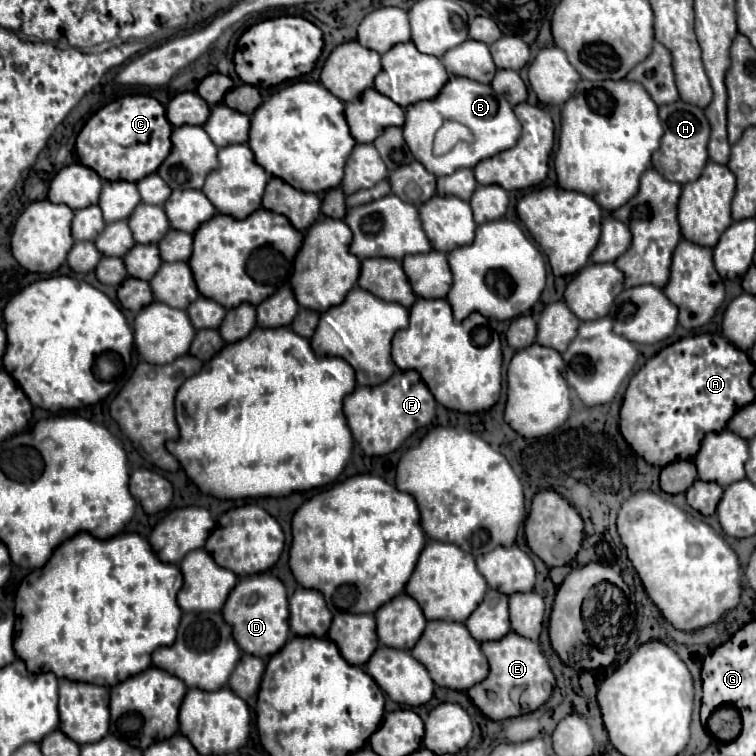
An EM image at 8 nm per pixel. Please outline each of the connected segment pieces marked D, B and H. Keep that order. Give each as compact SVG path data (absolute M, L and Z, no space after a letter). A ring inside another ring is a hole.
M271 572L241 578L223 606L223 618L231 626L231 634L243 652L271 658L289 638L289 606L283 582Z
M451 76L435 98L413 104L411 108L405 110L405 114L407 114L407 124L403 124L403 138L407 140L411 154L435 176L451 174L457 168L473 168L479 160L491 158L511 148L519 138L513 106L503 96L499 96L489 84L481 84L481 82L463 78L463 76ZM445 120L455 120L467 126L473 134L473 142L469 144L459 142L451 152L443 156L433 156L431 152L433 136Z
M677 100L673 104L661 106L659 118L663 120L665 134L663 134L659 150L653 156L653 168L671 182L687 184L691 180L697 180L707 164L707 142L709 142L709 132L711 132L703 110L693 104L685 104Z

